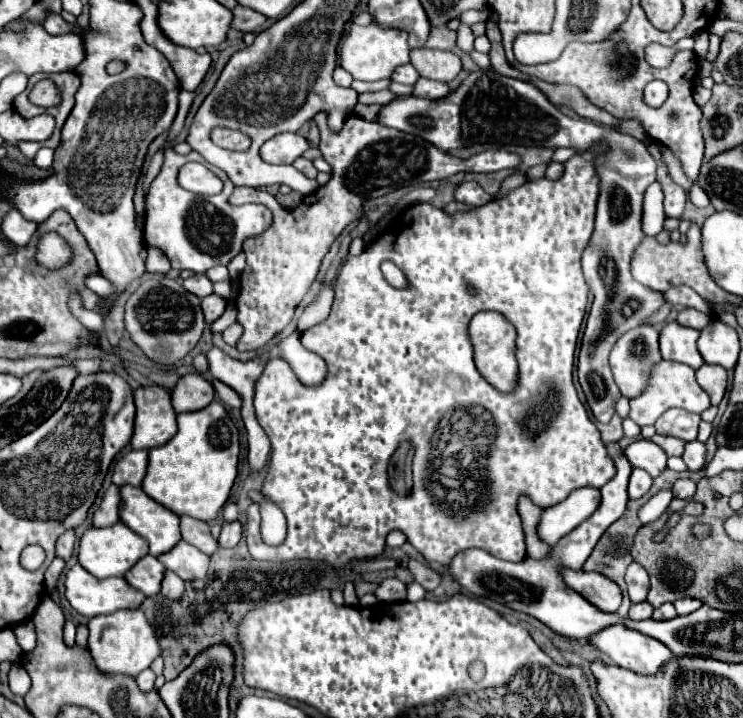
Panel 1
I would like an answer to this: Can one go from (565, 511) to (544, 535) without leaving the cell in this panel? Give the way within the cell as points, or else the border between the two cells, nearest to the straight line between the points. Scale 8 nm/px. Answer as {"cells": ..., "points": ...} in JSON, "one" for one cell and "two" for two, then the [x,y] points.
{"cells":"one","points":[[556,522]]}

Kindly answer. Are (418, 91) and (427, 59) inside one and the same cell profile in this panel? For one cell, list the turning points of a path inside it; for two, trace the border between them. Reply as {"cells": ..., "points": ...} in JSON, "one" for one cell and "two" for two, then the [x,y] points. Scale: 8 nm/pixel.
{"cells":"two","points":[[420,78],[432,79],[433,81],[440,81],[441,83],[449,84]]}

